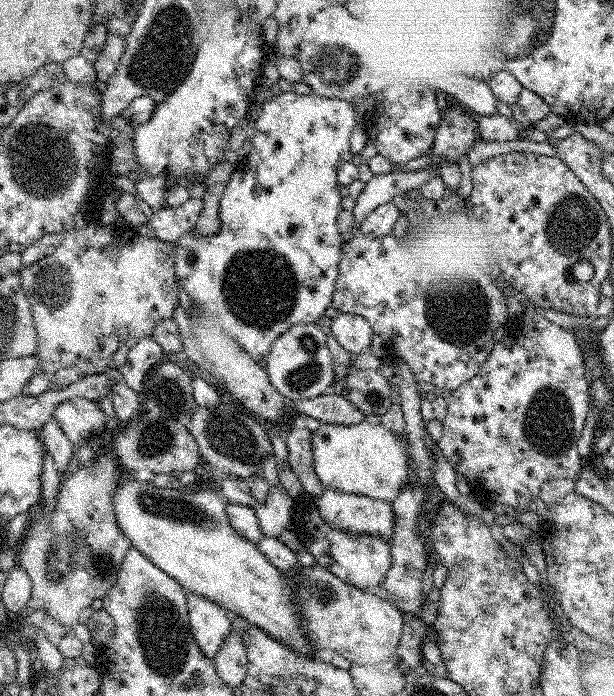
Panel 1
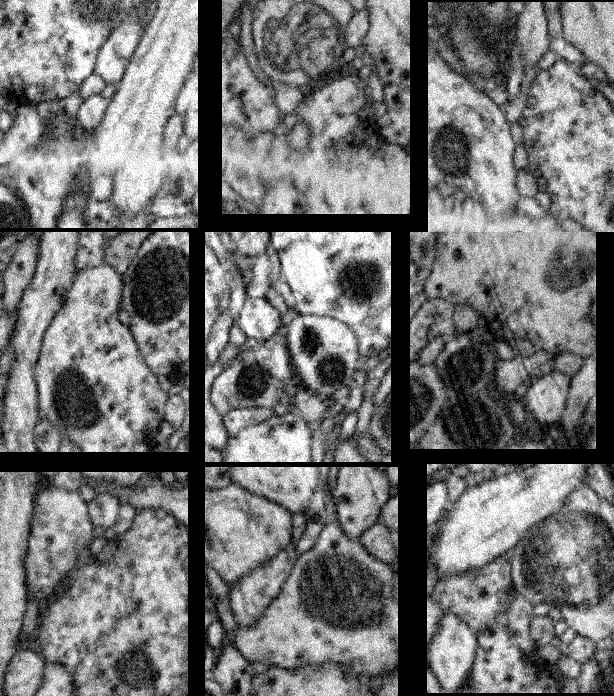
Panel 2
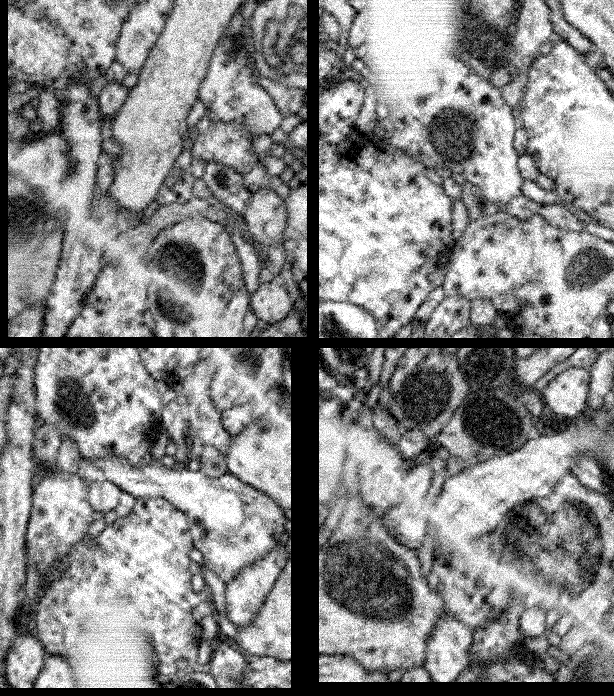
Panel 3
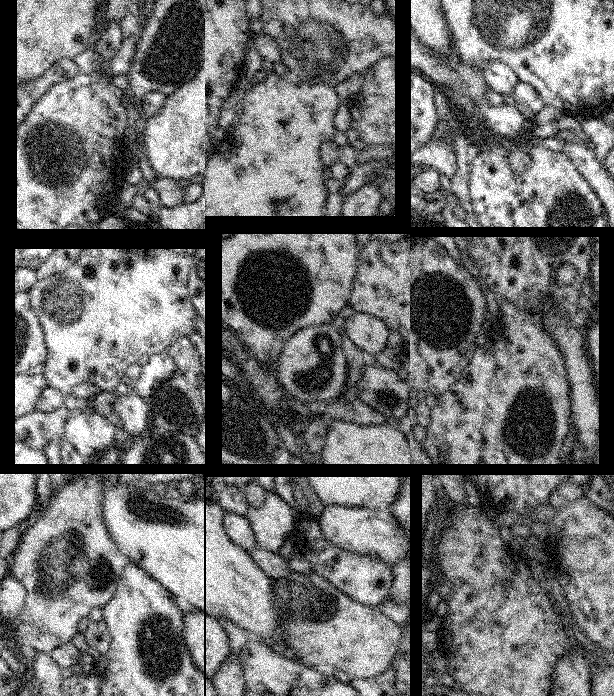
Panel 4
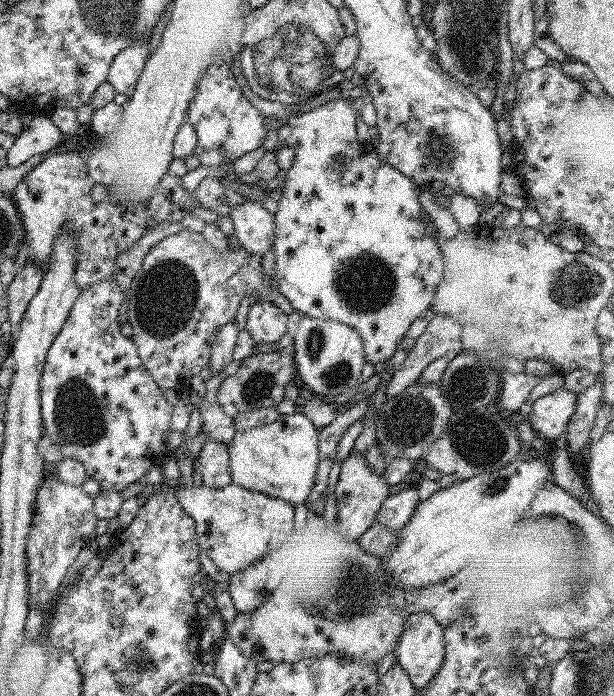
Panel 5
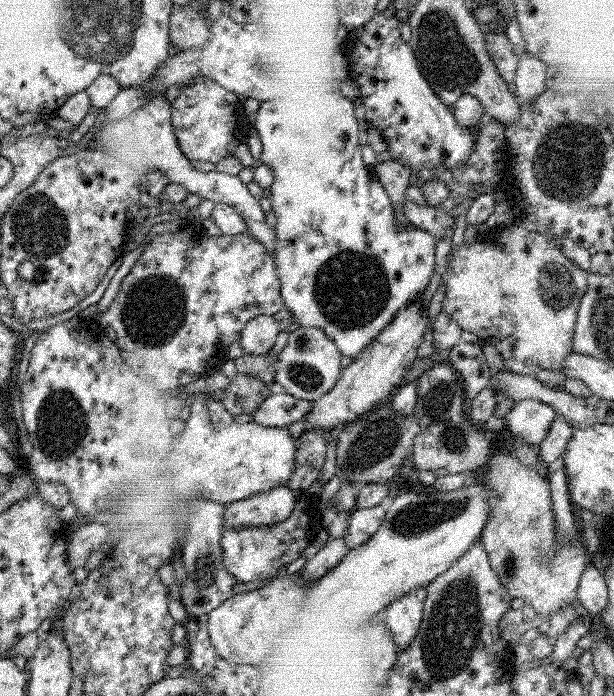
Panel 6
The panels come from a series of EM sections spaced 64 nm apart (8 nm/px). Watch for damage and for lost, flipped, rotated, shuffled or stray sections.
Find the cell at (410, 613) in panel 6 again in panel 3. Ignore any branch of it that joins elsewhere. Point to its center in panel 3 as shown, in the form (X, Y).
(447, 655)

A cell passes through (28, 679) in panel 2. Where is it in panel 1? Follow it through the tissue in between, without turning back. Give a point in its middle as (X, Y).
(608, 686)

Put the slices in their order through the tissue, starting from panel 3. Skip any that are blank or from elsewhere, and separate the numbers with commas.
3, 2, 5, 4, 1, 6

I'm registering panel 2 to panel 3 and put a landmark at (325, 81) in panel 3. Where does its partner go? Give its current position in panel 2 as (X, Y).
(326, 77)

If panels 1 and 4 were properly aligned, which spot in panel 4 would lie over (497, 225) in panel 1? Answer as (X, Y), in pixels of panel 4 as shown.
(498, 220)

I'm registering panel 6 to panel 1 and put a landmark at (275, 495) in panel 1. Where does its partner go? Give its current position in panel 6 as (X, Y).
(338, 495)

